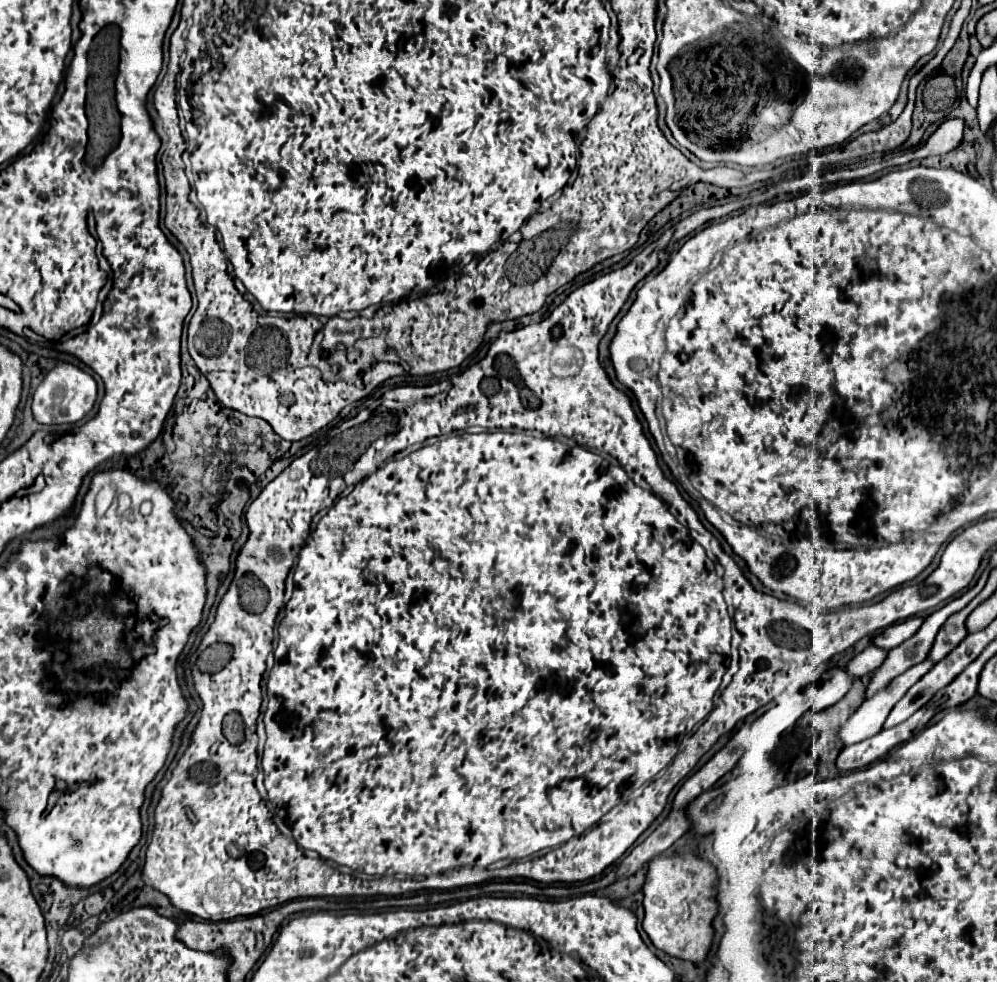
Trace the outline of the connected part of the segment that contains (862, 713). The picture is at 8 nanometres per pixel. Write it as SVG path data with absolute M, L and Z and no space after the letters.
M925 659L923 663L907 669L903 675L899 675L895 681L891 681L887 687L883 687L883 691L879 691L879 695L873 695L871 699L867 699L859 711L855 711L849 721L841 727L839 731L839 739L845 745L853 745L859 743L867 737L873 737L875 733L879 733L883 729L883 723L889 715L889 711L895 707L895 703L907 693L907 689L911 685L915 685L935 663L931 659Z

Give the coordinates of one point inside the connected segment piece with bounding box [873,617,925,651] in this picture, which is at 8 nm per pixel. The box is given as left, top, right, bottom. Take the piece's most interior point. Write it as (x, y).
(895, 635)

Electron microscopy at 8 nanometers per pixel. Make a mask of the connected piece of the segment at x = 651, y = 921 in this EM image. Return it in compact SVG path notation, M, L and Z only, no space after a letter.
M693 853L655 857L643 885L643 907L643 929L659 951L683 961L703 963L713 943L713 919L719 911L715 867Z

